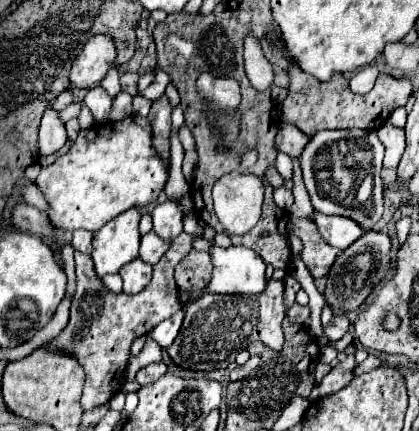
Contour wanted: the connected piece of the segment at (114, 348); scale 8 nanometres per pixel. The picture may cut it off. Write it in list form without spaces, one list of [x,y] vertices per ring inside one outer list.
[[[181,233],[176,237],[168,251],[164,253],[164,257],[154,265],[152,281],[144,287],[144,291],[136,295],[112,293],[108,287],[102,285],[102,281],[96,279],[92,257],[78,251],[74,253],[78,287],[70,307],[70,323],[54,339],[54,349],[64,349],[76,355],[76,359],[80,359],[80,365],[86,371],[86,383],[84,383],[82,401],[80,401],[84,409],[104,405],[110,401],[114,393],[120,391],[120,387],[124,385],[124,367],[130,357],[132,341],[148,333],[160,321],[184,309],[184,303],[180,301],[178,285],[174,281],[174,267],[188,255],[194,241],[196,237],[188,233]]]

